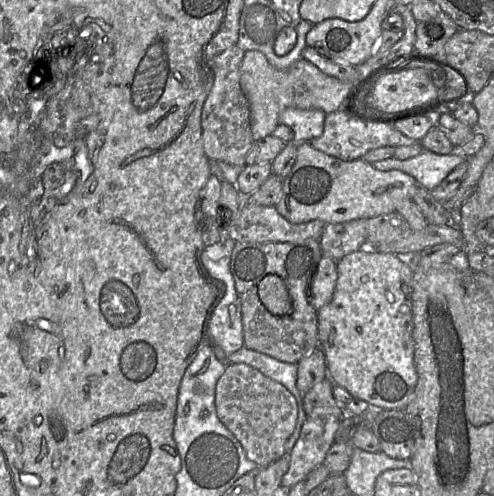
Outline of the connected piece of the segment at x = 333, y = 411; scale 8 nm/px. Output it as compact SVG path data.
M329 377L315 384L302 396L305 412L312 419L327 417L343 418L346 414L344 407L336 402L332 394L334 383Z

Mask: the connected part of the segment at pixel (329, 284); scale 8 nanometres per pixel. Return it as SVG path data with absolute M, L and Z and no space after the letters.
M322 256L313 279L312 292L311 283L306 290L306 294L308 296L310 294L311 305L317 311L331 301L337 279L337 262L327 256Z

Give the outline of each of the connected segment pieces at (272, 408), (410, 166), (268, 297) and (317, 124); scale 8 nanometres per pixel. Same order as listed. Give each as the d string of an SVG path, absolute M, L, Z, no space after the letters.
M229 363L215 390L219 420L242 445L249 460L266 467L286 453L286 441L296 425L298 406L282 384L244 363Z
M424 149L417 156L406 160L388 158L371 164L380 171L400 170L405 172L413 176L418 185L431 191L467 159L469 158L460 153L439 155Z
M277 275L264 276L258 284L258 296L273 315L282 316L291 312L292 301L283 279Z
M286 108L281 112L279 122L293 129L294 143L304 143L323 134L326 115L319 109Z

